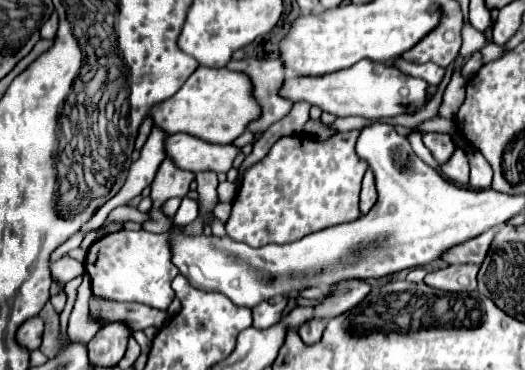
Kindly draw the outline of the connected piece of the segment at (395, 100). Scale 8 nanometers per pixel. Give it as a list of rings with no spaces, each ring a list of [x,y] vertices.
[[[365,58],[355,66],[339,72],[331,72],[325,76],[295,76],[285,78],[279,96],[285,100],[307,102],[311,106],[319,106],[323,112],[333,116],[365,116],[365,118],[389,118],[407,112],[409,108],[421,110],[427,96],[427,82],[407,76],[399,72],[395,66],[385,62],[371,62]]]

